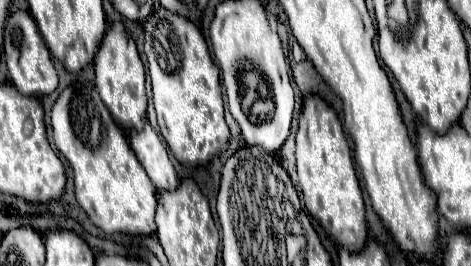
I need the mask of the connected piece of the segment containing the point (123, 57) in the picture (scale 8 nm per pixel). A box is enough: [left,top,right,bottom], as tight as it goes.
[94,24,146,130]

